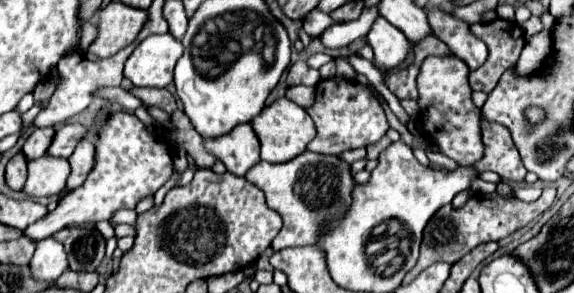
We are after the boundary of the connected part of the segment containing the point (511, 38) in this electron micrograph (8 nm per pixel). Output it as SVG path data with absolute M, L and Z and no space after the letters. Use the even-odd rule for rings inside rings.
M494 19L494 21L488 21L488 23L474 23L474 25L470 25L470 31L478 39L482 39L488 45L488 51L490 51L486 63L480 69L472 71L472 89L490 93L496 87L496 83L498 83L500 75L504 73L504 69L508 69L510 65L514 65L518 61L518 55L524 47L524 31L520 29L518 23L506 21L506 19Z

